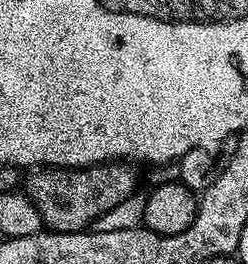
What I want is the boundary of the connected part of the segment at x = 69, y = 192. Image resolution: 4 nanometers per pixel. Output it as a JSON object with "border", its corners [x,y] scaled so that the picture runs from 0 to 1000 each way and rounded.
{"border":[[[508,610],[395,617],[379,633],[173,633],[97,705],[157,799],[173,848],[210,875],[339,875],[484,765],[560,720],[544,636]]]}

